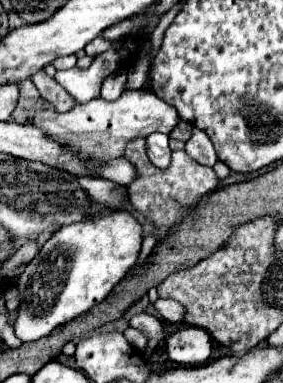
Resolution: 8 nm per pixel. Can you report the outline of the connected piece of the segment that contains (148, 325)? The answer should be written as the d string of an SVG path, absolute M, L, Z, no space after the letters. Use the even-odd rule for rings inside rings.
M141 313L141 315L135 315L131 319L131 327L145 333L147 337L147 355L151 355L155 351L155 347L159 345L161 339L165 339L165 331L163 331L163 325L161 321L155 317L155 315L149 315L149 313Z

